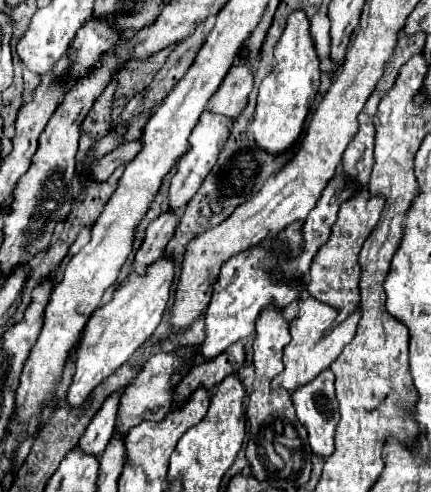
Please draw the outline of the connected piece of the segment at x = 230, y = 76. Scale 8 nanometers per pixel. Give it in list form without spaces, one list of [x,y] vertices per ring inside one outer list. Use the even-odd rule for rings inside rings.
[[[246,50],[238,58],[236,66],[230,68],[220,88],[216,90],[216,94],[208,100],[208,110],[230,116],[230,118],[238,118],[246,106],[252,84],[254,84],[252,60],[250,60],[250,52]]]

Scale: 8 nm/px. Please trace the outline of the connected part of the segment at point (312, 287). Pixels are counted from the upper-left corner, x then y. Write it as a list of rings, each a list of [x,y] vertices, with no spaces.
[[[366,188],[358,190],[354,198],[346,200],[340,206],[338,220],[332,226],[332,236],[330,240],[318,250],[318,254],[312,260],[310,268],[310,284],[306,284],[306,292],[314,296],[318,302],[332,306],[338,310],[336,322],[344,322],[358,306],[358,278],[360,278],[360,268],[358,268],[358,252],[364,244],[364,240],[370,236],[374,226],[380,220],[380,212],[384,208],[384,200],[380,196],[370,196]]]

